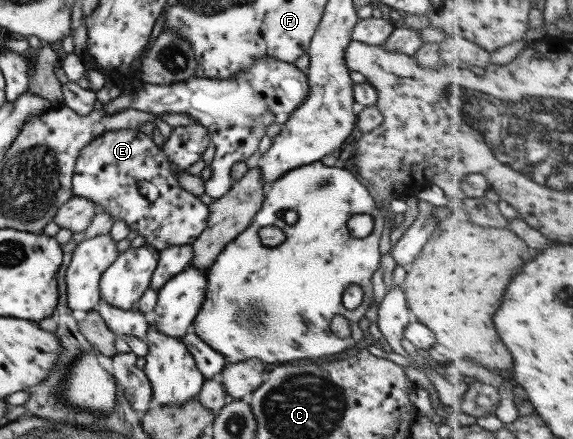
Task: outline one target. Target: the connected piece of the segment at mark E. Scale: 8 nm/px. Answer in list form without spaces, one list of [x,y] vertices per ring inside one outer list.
[[[199,124],[173,127],[163,148],[157,148],[151,138],[135,129],[114,129],[94,137],[77,156],[71,177],[71,193],[93,201],[98,211],[107,212],[115,220],[121,220],[129,231],[137,231],[144,239],[144,245],[155,248],[159,253],[171,246],[189,245],[203,232],[207,224],[208,207],[199,197],[193,196],[177,184],[175,172],[186,172],[201,158],[207,149],[210,137]]]

